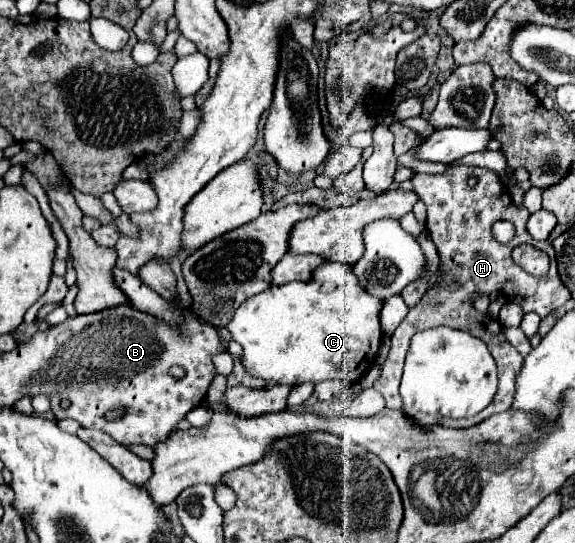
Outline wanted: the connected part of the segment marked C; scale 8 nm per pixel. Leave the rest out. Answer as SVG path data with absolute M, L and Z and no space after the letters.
M324 262L308 282L272 286L244 300L226 328L244 348L244 368L254 378L292 386L322 380L356 382L376 362L382 340L382 306L382 300L376 300L358 284L352 266Z

